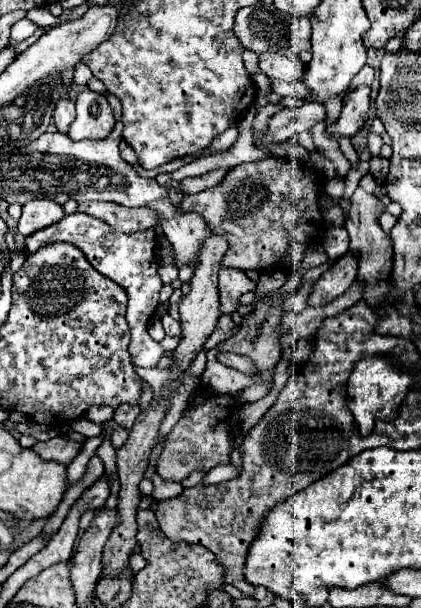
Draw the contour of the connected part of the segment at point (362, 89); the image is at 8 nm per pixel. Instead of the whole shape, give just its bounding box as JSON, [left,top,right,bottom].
[329,86,371,136]

